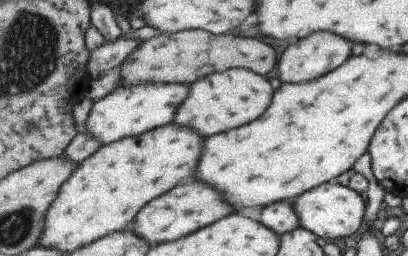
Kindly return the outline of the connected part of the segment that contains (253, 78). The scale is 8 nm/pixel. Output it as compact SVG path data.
M247 68L215 72L191 84L187 101L179 107L175 122L195 129L205 138L247 125L263 115L273 101L273 85L266 76Z

